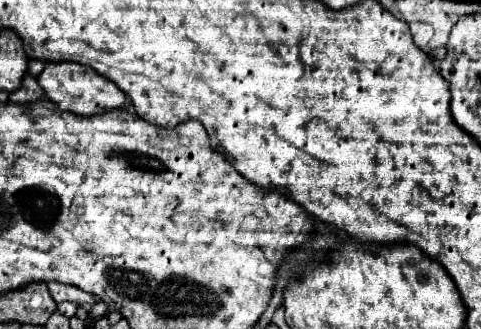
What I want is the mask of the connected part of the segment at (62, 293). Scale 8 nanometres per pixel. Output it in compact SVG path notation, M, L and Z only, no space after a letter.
M51 281L49 285L49 293L51 297L55 299L55 303L63 303L63 301L71 301L75 305L93 305L93 295L89 293L81 293L79 289L73 289L73 285L61 285L61 283L55 283Z

